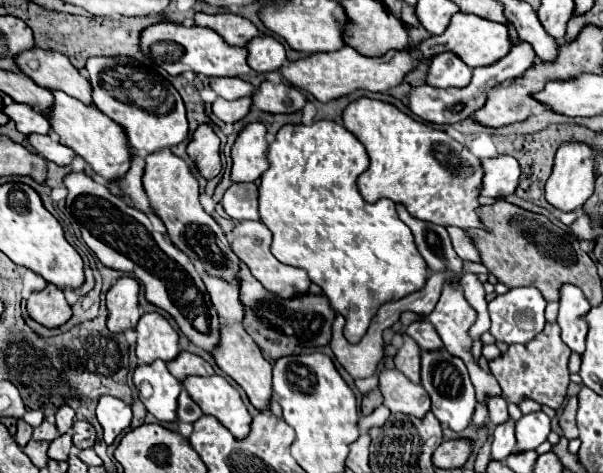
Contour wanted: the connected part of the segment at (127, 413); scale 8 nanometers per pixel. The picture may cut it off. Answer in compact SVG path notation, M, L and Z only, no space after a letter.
M103 396L97 404L97 420L105 430L103 440L113 444L115 438L131 426L131 406L115 396Z

